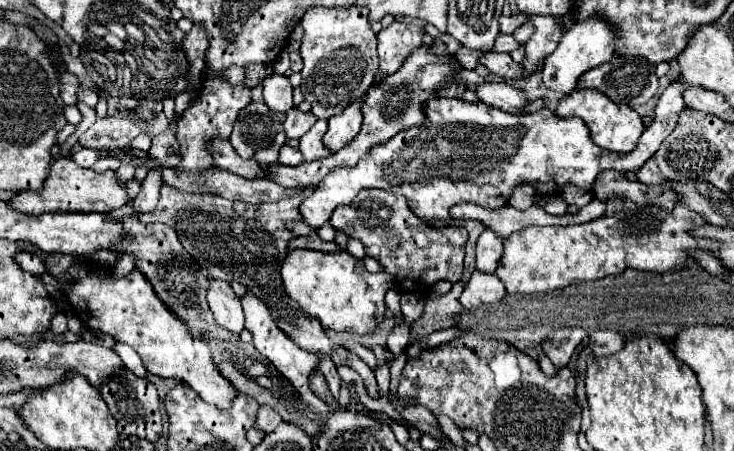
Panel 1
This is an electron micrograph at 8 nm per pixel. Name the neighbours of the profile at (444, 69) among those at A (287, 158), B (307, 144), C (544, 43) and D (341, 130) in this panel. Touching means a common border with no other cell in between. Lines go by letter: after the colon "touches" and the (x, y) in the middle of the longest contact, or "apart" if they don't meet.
A: touches (289, 165)
B: touches (317, 159)
C: apart
D: touches (357, 133)

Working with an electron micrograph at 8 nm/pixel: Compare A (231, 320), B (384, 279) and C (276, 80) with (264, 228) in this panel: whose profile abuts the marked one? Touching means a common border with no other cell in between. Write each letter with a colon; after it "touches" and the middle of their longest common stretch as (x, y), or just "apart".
A: touches (217, 277)
B: touches (293, 299)
C: apart

